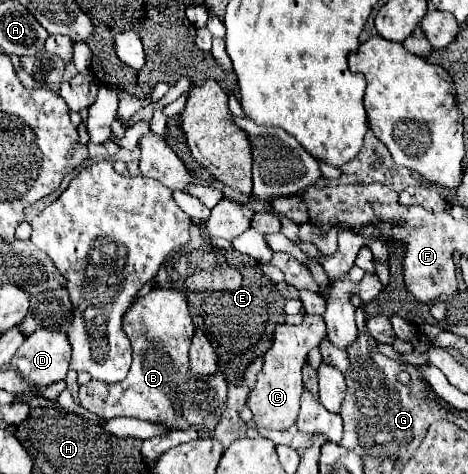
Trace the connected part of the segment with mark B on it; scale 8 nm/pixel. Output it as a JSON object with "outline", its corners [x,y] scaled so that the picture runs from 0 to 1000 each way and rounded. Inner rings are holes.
{"outline":[[[357,608],[323,612],[276,650],[263,671],[263,696],[284,726],[284,768],[271,797],[246,810],[216,802],[186,806],[169,823],[173,857],[220,882],[284,878],[344,890],[361,907],[455,907],[485,840],[485,806],[468,797],[468,810],[400,810],[404,730],[417,688],[404,667],[395,620]]]}

